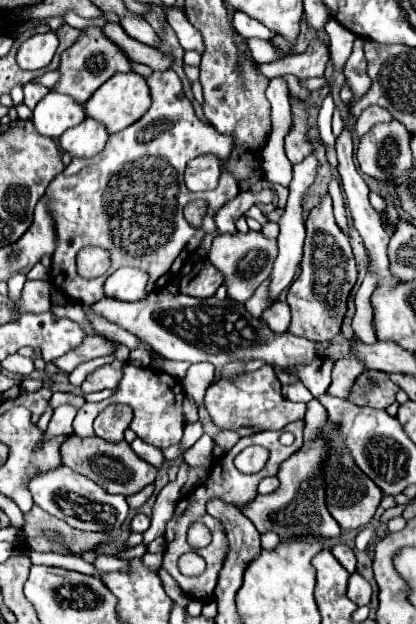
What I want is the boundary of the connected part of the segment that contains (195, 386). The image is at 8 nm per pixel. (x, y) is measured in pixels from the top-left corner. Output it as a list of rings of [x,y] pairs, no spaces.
[[[201,363],[201,365],[191,365],[185,379],[181,381],[183,389],[187,395],[191,395],[197,404],[204,404],[205,389],[211,385],[215,377],[215,367]]]

